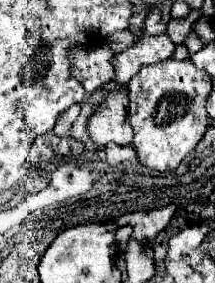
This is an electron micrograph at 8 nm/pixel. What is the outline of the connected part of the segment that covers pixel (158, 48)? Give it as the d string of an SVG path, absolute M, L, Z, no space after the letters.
M167 33L155 37L140 37L130 49L116 55L114 59L116 79L114 81L128 83L140 71L140 67L170 59L174 53L174 47L176 45L172 43Z

